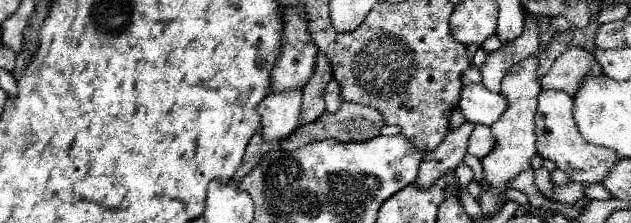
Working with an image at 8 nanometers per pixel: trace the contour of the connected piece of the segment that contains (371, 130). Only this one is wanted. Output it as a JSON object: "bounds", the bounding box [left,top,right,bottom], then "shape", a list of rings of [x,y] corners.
{"bounds":[279,101,385,151],"shape":[[[343,101],[339,111],[335,113],[323,113],[319,119],[315,119],[313,123],[307,123],[299,129],[295,129],[289,137],[279,141],[279,147],[285,151],[293,151],[299,149],[301,145],[313,143],[313,141],[321,141],[321,139],[339,139],[339,141],[367,141],[379,135],[379,129],[385,125],[385,121],[381,119],[381,113],[377,113],[373,107],[365,107],[365,105],[355,105],[355,103],[347,103]]]}

